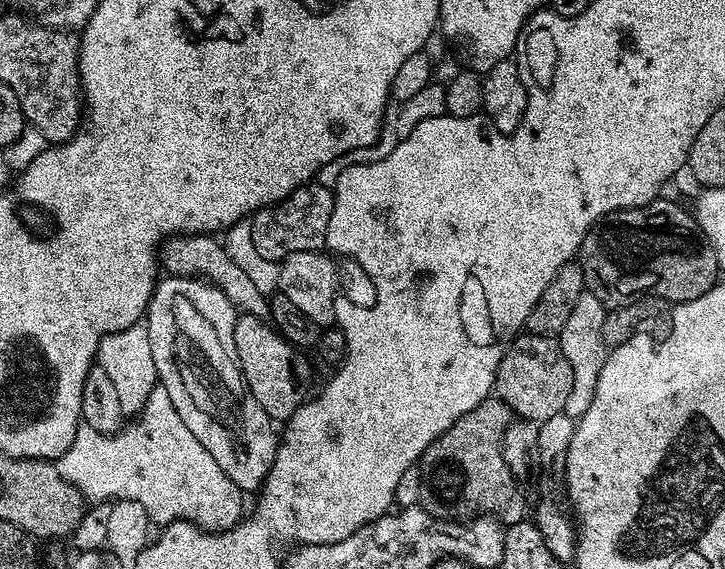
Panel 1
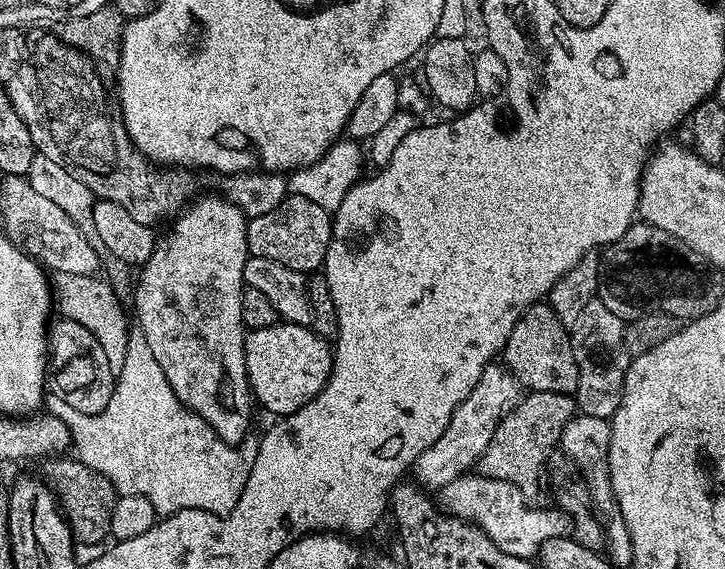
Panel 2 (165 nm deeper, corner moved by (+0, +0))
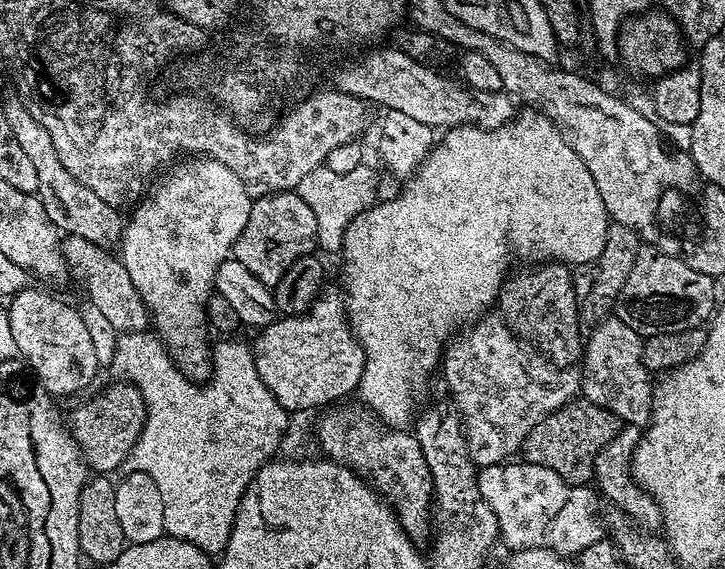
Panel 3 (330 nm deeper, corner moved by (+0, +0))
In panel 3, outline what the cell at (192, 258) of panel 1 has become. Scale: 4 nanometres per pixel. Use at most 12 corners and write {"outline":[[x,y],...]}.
{"outline":[[19,95],[2,104],[61,233],[115,249],[125,217],[64,169]]}

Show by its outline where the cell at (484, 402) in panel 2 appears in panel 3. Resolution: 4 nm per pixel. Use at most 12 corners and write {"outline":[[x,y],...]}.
{"outline":[[496,314],[442,353],[477,469],[577,399],[550,363]]}

